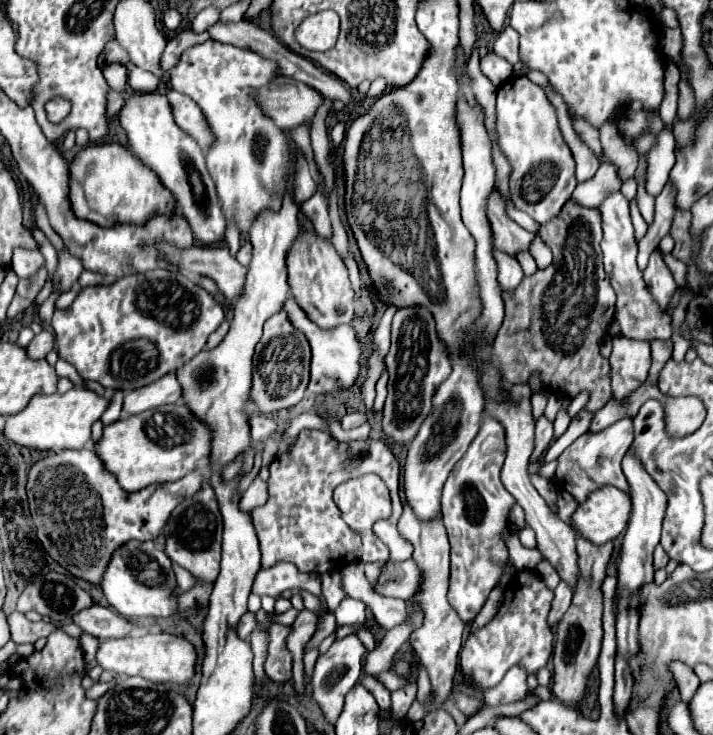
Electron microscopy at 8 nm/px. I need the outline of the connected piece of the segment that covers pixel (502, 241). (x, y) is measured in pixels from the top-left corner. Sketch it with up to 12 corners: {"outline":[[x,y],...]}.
{"outline":[[502,194],[488,196],[486,218],[494,248],[506,254],[528,250],[534,234],[508,214]]}

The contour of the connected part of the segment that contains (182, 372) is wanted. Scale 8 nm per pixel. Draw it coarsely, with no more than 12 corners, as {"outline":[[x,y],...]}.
{"outline":[[298,206],[262,212],[230,332],[176,370],[212,428],[214,472],[254,462],[244,402],[264,322],[288,296]]}

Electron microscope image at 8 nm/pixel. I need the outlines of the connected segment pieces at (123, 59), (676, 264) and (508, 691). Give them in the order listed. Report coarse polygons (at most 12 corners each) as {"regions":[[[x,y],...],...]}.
{"regions":[[[116,36],[106,42],[98,56],[100,68],[122,64],[130,60]],[[666,254],[666,264],[680,288],[688,286],[684,262]],[[520,666],[508,670],[502,682],[486,692],[486,704],[522,700],[528,692],[526,672]]]}

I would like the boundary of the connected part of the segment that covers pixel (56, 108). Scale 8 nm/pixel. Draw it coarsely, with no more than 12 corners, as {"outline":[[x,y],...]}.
{"outline":[[50,100],[46,114],[60,122],[70,112],[68,100]]}

